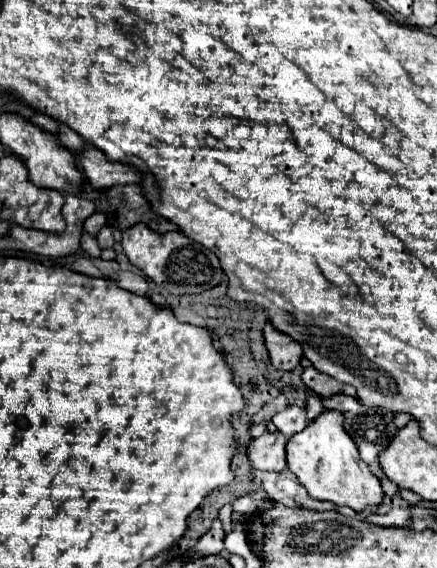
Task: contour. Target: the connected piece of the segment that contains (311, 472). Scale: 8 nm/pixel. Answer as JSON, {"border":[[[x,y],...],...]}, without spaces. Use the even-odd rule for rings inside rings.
{"border":[[[322,413],[302,433],[294,435],[288,441],[286,453],[288,469],[318,501],[346,505],[360,513],[366,507],[378,507],[384,499],[380,479],[370,471],[370,467],[364,461],[360,461],[354,441],[342,429],[342,413]]]}

